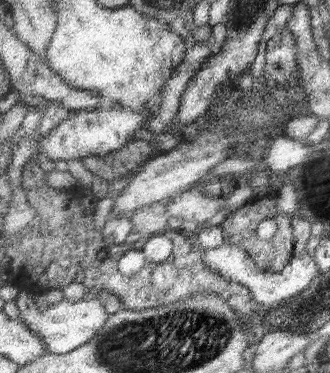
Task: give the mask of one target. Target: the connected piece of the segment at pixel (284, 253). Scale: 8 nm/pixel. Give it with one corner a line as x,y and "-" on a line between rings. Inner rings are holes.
276,190
250,198
242,208
234,210
222,222
225,243
232,243
246,250
260,269
267,272
281,272
293,259
294,228
291,217
276,209

